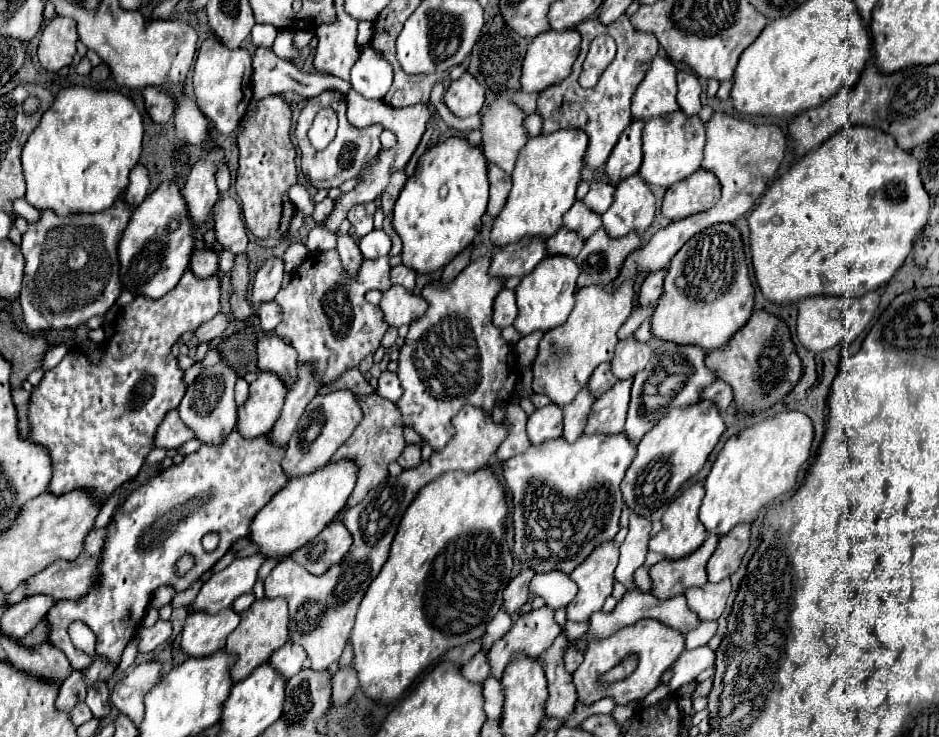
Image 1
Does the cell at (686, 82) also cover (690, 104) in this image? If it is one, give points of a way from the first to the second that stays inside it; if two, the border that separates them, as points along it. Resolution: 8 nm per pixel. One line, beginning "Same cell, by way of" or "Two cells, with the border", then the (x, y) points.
Same cell, by way of (694, 95)

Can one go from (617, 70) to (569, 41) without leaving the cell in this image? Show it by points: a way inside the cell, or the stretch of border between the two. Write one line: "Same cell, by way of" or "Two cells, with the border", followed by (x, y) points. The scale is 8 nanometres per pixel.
Two cells, with the border (538, 94), (549, 88), (549, 86), (560, 84), (571, 74), (573, 64), (579, 57), (582, 44), (581, 35), (576, 29)

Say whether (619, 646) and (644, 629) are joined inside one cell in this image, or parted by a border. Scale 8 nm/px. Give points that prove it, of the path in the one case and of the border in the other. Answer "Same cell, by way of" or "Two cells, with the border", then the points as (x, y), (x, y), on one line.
Same cell, by way of (635, 642)

